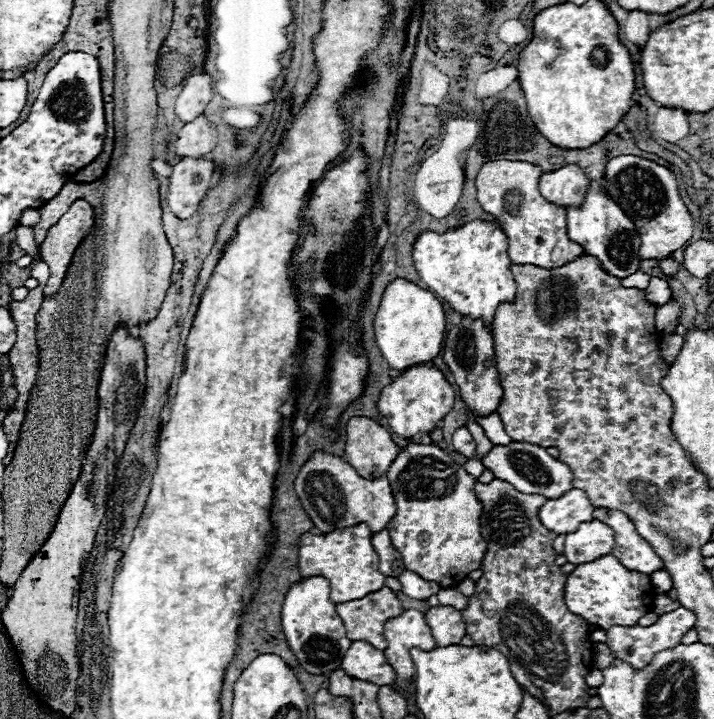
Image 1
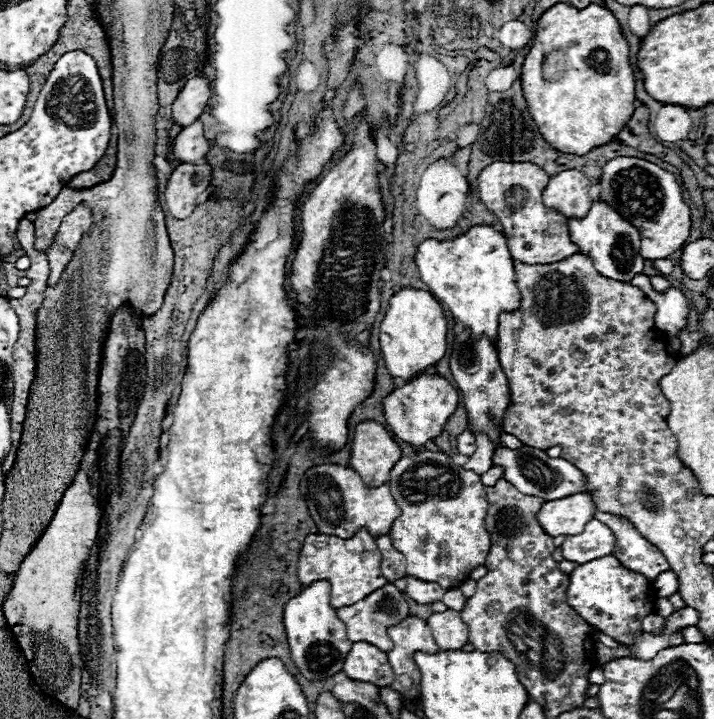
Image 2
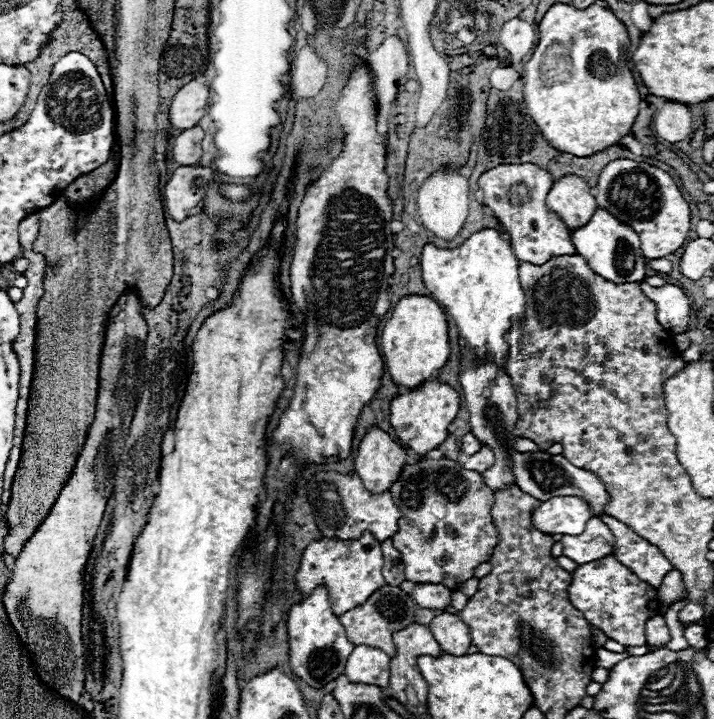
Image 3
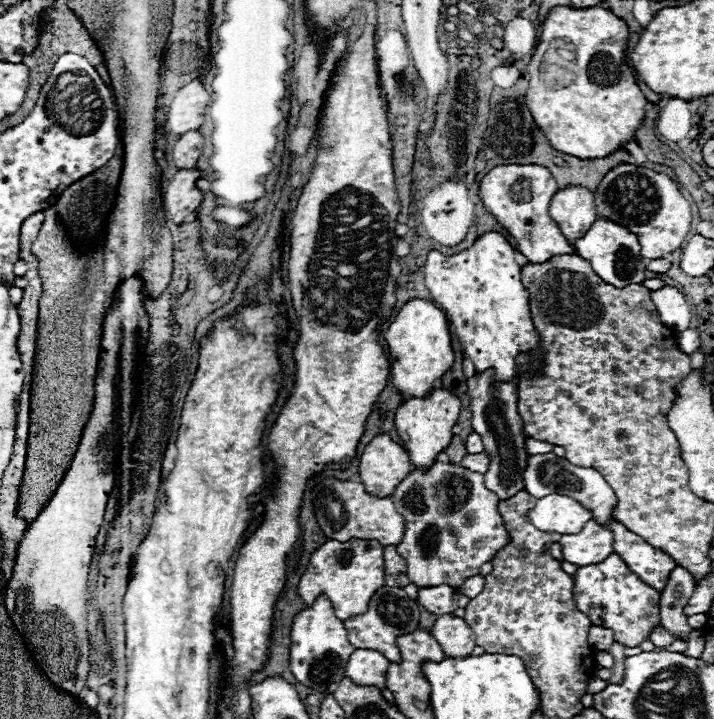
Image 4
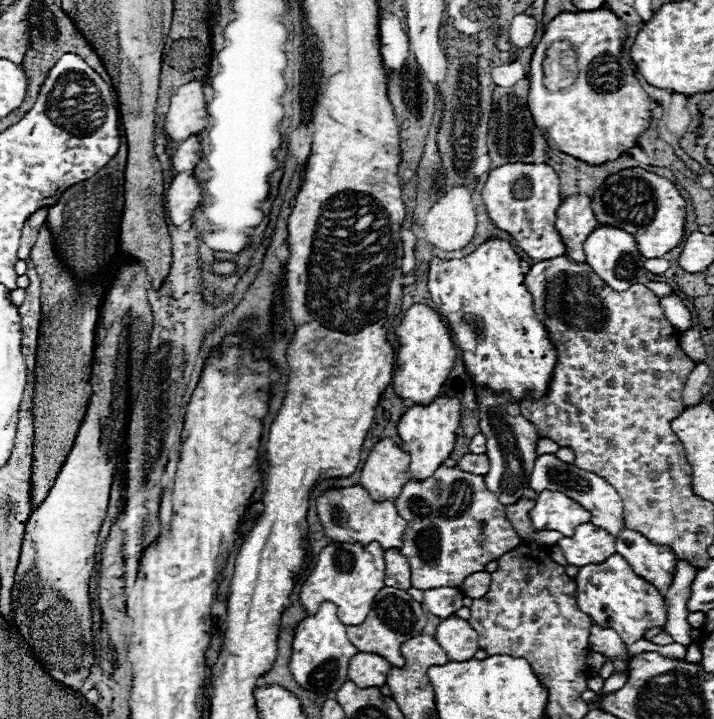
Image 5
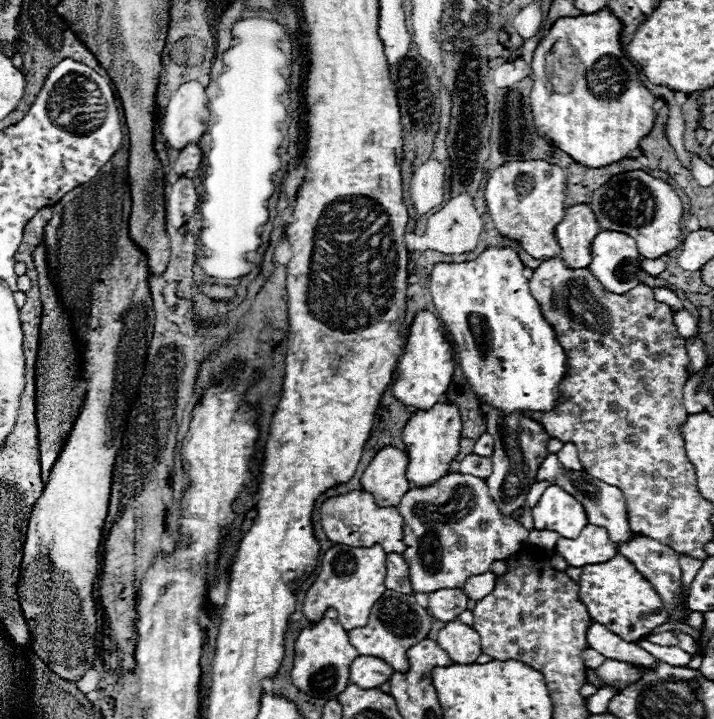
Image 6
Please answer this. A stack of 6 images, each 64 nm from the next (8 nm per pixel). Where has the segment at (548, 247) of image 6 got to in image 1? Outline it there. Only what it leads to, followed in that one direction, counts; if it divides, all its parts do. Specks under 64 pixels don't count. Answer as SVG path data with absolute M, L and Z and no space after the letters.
M512 160L484 162L476 176L476 192L478 192L480 206L498 220L500 228L506 232L506 236L510 240L508 258L514 264L532 264L532 266L550 270L550 268L560 268L560 266L572 262L574 258L582 258L582 256L586 256L586 252L580 244L572 242L566 234L566 210L562 206L548 202L540 194L540 190L538 190L540 174L542 174L542 168L536 164L530 164L530 162L512 162Z

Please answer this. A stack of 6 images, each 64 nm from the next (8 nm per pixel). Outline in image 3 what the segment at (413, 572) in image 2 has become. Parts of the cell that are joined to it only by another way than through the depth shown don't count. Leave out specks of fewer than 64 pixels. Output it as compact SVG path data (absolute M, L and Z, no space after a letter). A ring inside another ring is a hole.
M426 456L414 464L404 464L390 492L394 494L396 506L402 510L392 544L404 556L406 580L444 584L450 590L458 590L464 580L474 576L478 564L490 560L498 532L490 516L494 494L482 482L482 474L466 470L450 458L432 460ZM434 506L446 512L432 512Z

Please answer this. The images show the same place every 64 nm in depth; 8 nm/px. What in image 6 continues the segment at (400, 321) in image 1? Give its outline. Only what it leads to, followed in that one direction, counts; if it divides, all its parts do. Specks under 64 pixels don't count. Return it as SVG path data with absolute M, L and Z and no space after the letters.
M418 310L412 318L412 324L406 334L406 346L394 370L394 380L390 384L392 394L406 406L428 410L436 402L440 402L442 396L446 394L454 368L456 368L456 354L450 340L444 336L442 324L432 312Z

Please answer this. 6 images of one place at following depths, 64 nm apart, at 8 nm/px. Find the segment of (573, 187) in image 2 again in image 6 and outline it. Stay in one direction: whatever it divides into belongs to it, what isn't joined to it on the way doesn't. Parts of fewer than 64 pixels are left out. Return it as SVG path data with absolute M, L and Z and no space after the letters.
M574 204L564 210L562 222L556 226L556 236L562 246L560 258L568 268L588 268L590 244L596 232L600 232L600 226L588 204Z

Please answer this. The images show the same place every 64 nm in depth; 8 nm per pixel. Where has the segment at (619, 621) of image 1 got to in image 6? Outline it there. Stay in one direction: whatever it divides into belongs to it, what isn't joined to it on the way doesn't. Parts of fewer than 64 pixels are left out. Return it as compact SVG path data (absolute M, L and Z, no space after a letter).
M616 554L612 560L602 564L584 566L578 586L580 602L586 606L592 620L604 624L626 642L638 642L648 636L652 628L668 622L668 612L654 586L622 554Z

